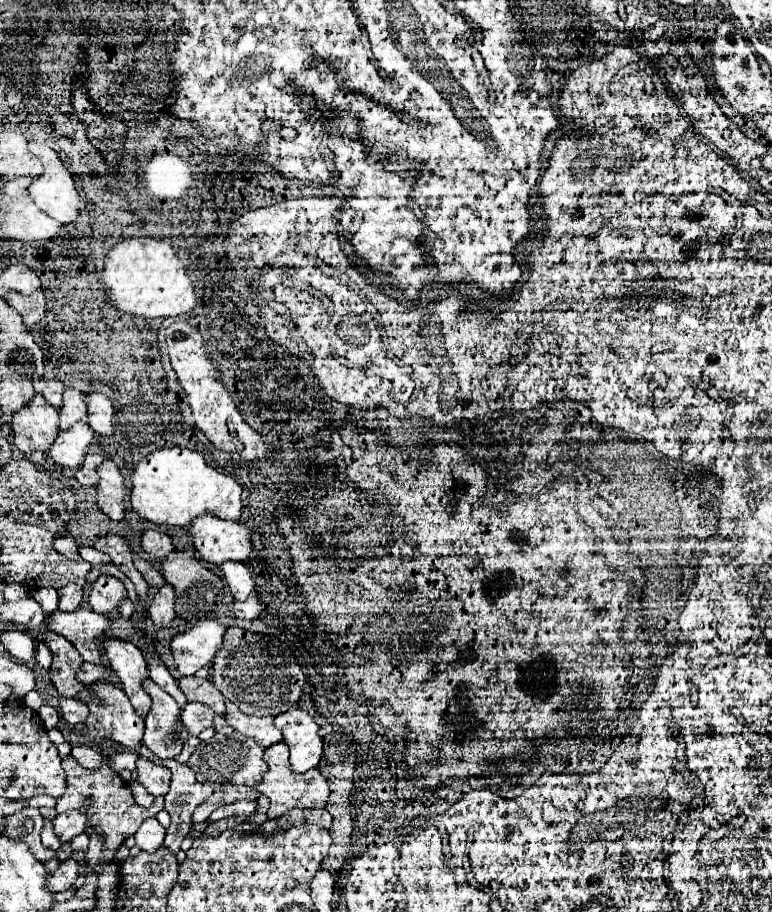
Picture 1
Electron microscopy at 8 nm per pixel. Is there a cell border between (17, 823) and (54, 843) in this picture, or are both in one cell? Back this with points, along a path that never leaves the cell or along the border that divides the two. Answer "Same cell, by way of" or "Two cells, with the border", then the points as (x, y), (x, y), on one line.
Two cells, with the border (45, 820), (41, 832), (41, 842), (43, 846), (45, 846), (45, 848), (49, 848), (49, 850), (56, 851)

